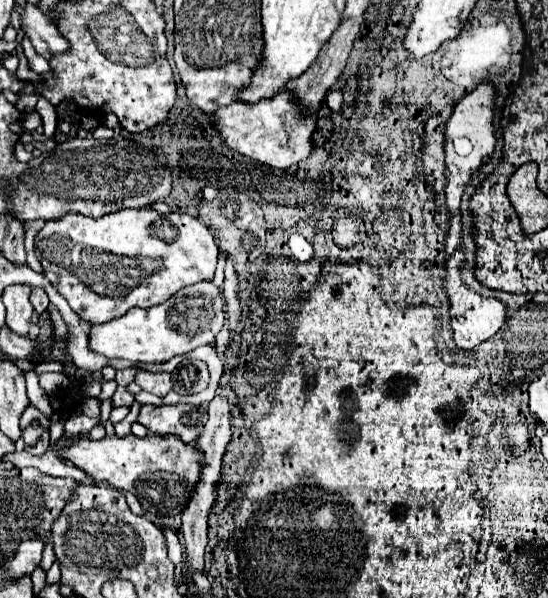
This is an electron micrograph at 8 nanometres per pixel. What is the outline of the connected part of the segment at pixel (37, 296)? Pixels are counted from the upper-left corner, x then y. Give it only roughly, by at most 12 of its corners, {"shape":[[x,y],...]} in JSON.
{"shape":[[41,287],[31,291],[37,313],[47,311],[49,297]]}

